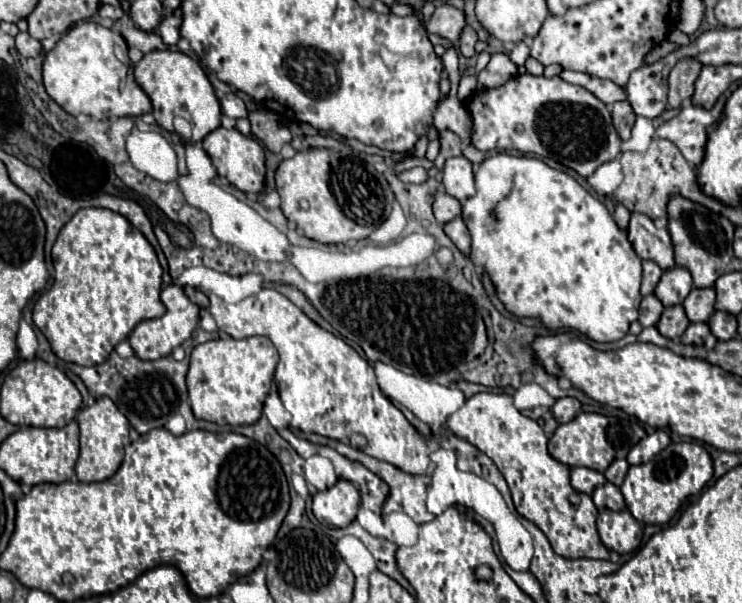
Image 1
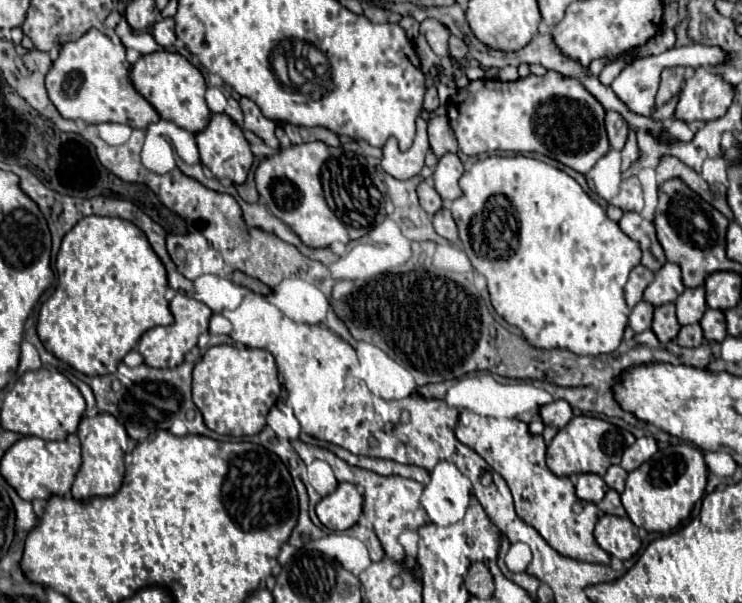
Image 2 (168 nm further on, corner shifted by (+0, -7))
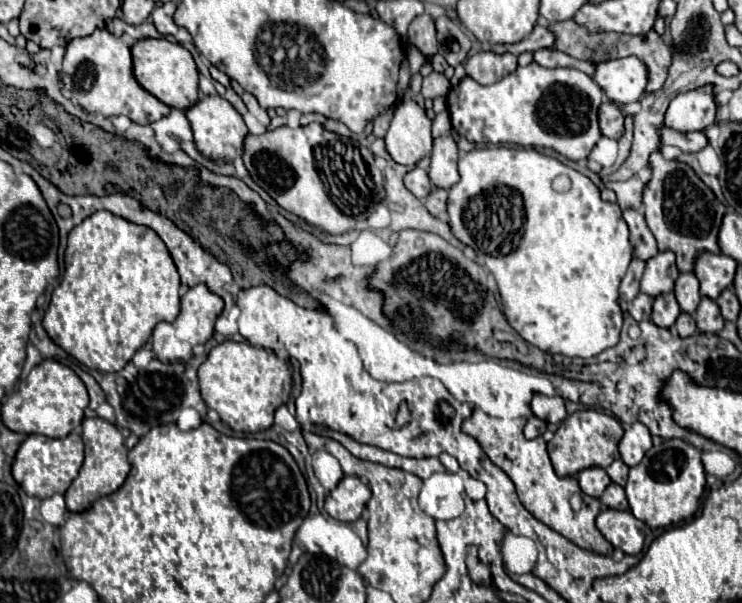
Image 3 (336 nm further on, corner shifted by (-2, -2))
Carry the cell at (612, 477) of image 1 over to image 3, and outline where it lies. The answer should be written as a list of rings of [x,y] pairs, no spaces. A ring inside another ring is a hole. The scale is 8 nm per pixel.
[[[615,460],[615,462],[607,468],[609,478],[611,478],[615,484],[619,484],[619,486],[625,486],[625,482],[627,482],[627,472],[629,472],[629,468],[625,466],[623,460]]]

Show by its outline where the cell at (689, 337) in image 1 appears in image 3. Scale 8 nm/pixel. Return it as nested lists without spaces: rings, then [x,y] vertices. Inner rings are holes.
[[[679,314],[677,322],[675,322],[675,330],[677,330],[677,334],[679,334],[681,338],[689,338],[689,336],[695,334],[697,324],[695,324],[695,320],[693,320],[689,314]]]

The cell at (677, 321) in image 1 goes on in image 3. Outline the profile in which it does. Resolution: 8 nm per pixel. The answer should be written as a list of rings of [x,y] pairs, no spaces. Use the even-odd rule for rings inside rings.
[[[663,294],[655,298],[651,318],[659,328],[671,328],[679,314],[681,314],[681,308],[677,306],[677,298],[673,298],[673,294]]]

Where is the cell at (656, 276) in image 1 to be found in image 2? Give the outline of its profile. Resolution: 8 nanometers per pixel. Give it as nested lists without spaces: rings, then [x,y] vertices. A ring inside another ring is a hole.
[[[637,265],[631,271],[629,281],[625,285],[625,301],[629,307],[635,307],[643,299],[643,291],[645,291],[647,283],[651,283],[651,279],[653,279],[653,271],[643,265]]]

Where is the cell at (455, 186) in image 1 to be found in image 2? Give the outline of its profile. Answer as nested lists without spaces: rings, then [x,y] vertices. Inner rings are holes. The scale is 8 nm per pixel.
[[[445,153],[433,173],[433,183],[437,193],[447,199],[453,201],[457,199],[463,191],[459,187],[459,175],[463,175],[463,163],[455,153]]]

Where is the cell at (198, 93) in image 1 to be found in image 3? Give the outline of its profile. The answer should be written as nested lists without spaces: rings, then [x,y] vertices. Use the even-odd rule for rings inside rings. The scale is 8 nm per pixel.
[[[145,38],[135,42],[131,48],[133,54],[133,74],[137,82],[155,98],[159,98],[169,108],[189,110],[199,100],[199,70],[189,50],[185,50],[177,42],[169,42],[167,38]]]

